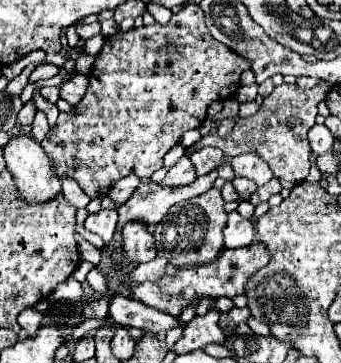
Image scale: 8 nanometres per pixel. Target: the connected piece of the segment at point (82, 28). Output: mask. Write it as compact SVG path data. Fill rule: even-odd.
M95 21L95 23L89 23L89 25L77 25L75 31L77 31L77 35L79 35L81 39L91 39L91 37L95 37L97 33L101 33L101 27L99 27L99 23Z

